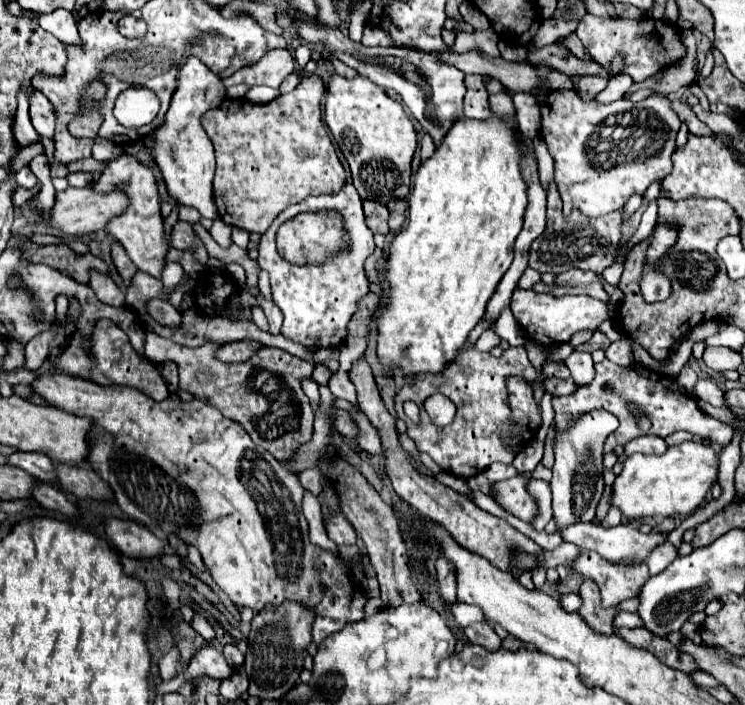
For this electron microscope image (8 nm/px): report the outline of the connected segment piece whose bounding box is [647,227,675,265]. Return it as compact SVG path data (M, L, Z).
M659 227L659 231L655 233L653 241L651 241L651 247L649 247L649 255L647 255L647 261L653 265L655 261L659 261L667 249L673 247L673 241L675 241L675 233L673 233L673 227Z

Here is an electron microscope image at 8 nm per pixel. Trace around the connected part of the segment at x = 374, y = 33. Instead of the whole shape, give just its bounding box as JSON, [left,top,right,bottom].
[361,25,389,47]

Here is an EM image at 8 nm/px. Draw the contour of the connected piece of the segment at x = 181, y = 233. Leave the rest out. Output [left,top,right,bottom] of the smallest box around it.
[171,221,201,249]

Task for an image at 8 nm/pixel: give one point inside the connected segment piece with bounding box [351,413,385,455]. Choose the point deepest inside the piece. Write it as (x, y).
(368, 439)

